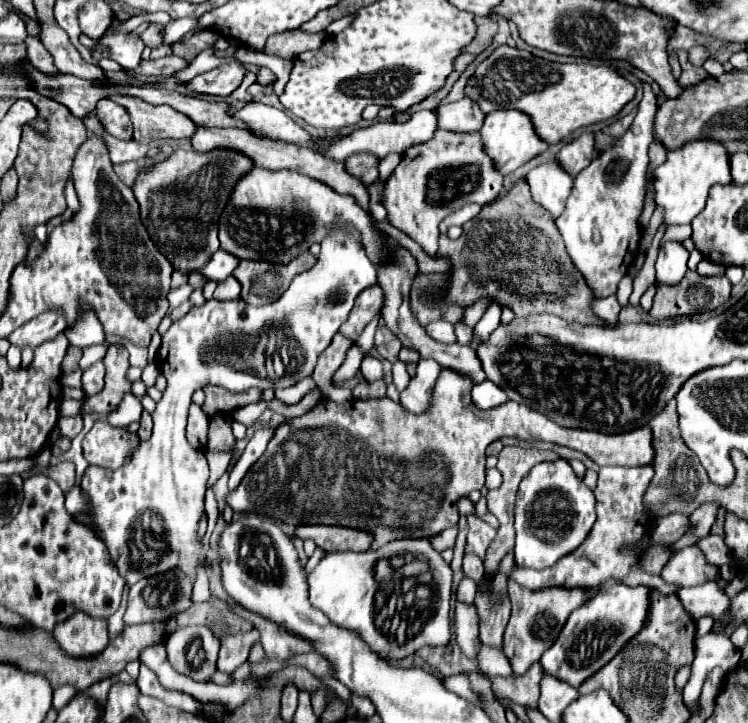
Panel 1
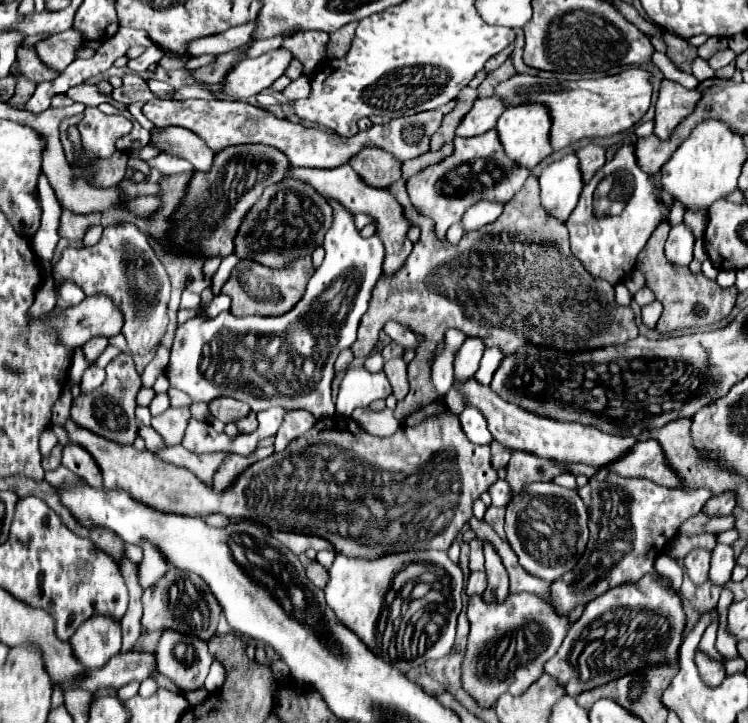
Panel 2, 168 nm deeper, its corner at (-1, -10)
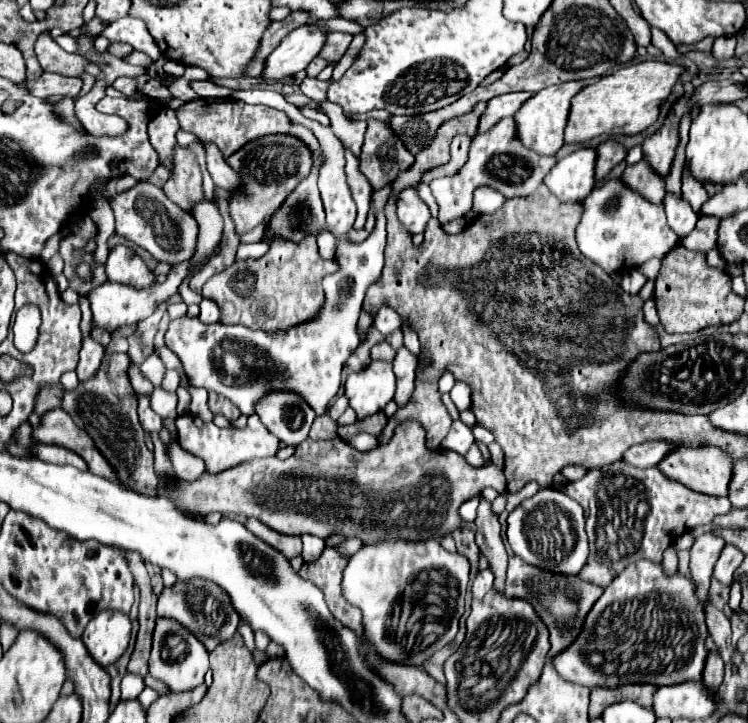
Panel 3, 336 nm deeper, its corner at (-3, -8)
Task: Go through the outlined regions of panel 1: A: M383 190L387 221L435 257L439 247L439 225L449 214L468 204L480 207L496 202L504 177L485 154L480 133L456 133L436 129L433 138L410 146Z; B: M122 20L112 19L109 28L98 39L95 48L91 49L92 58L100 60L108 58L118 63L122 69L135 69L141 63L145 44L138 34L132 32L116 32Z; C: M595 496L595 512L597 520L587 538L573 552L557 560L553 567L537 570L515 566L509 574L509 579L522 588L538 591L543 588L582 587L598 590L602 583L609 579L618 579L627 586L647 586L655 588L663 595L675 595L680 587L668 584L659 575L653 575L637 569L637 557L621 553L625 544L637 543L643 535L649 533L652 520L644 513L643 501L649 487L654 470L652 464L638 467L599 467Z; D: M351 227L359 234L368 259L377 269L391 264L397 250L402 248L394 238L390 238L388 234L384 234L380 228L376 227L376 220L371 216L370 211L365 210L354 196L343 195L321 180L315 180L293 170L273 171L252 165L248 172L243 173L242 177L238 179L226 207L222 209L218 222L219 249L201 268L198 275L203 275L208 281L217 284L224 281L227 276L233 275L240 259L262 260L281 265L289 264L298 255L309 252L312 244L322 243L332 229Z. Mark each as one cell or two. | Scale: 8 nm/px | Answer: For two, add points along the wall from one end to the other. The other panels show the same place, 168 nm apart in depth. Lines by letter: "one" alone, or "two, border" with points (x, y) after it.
A: one
B: one
C: one
D: two, border (219, 249), (225, 249), (240, 258)

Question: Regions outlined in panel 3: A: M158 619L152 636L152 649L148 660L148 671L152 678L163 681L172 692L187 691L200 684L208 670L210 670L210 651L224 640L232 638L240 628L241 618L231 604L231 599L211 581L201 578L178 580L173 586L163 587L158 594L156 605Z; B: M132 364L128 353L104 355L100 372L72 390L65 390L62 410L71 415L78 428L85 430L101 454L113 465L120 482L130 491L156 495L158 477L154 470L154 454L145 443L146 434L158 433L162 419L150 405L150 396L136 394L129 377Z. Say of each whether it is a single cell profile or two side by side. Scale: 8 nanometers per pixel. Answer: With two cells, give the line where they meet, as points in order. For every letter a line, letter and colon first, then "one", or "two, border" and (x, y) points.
A: two, border (158, 617), (172, 618), (184, 625), (209, 651)
B: two, border (136, 394), (138, 421), (146, 433)

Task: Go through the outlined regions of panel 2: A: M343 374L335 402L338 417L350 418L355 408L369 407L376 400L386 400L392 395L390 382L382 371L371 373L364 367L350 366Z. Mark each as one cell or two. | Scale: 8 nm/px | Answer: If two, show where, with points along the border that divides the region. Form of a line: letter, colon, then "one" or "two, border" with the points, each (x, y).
A: one

